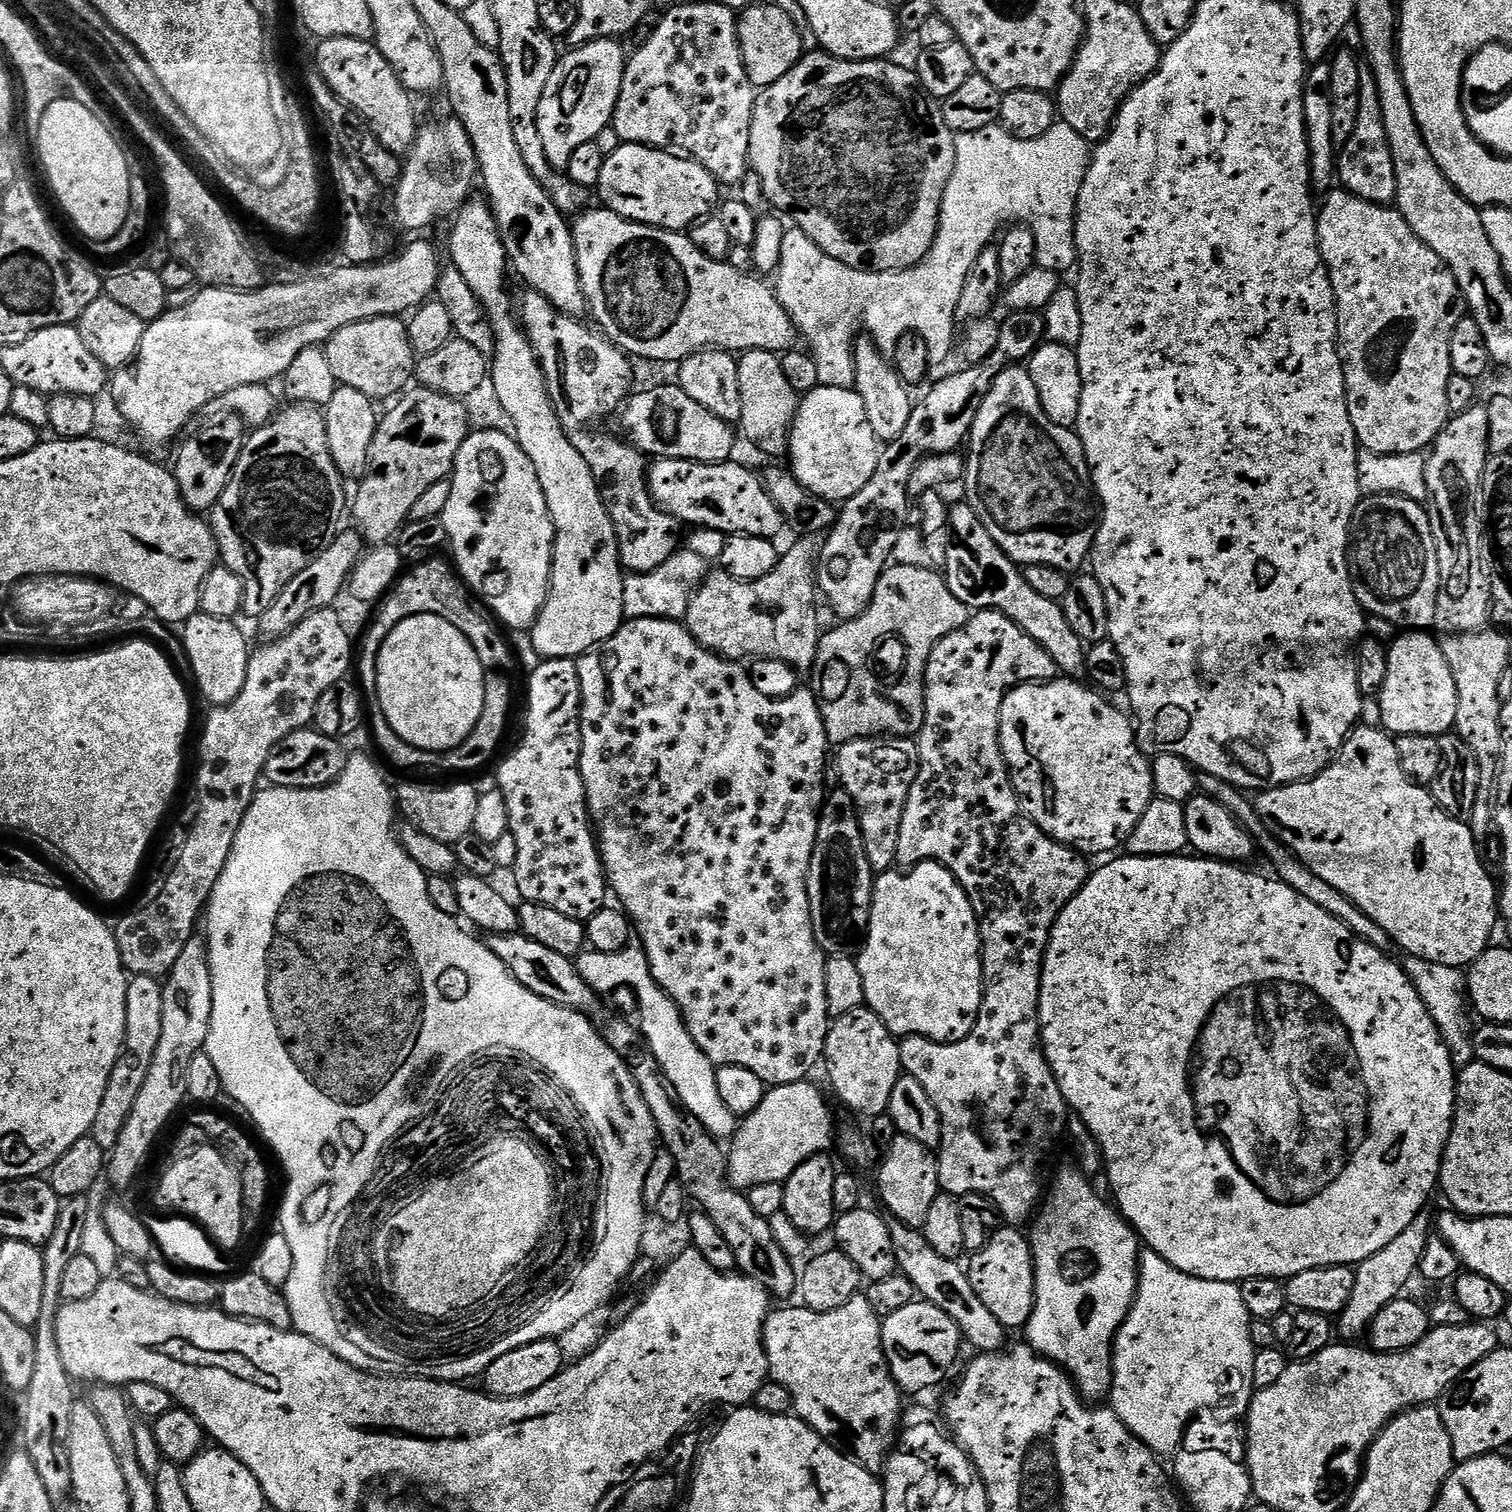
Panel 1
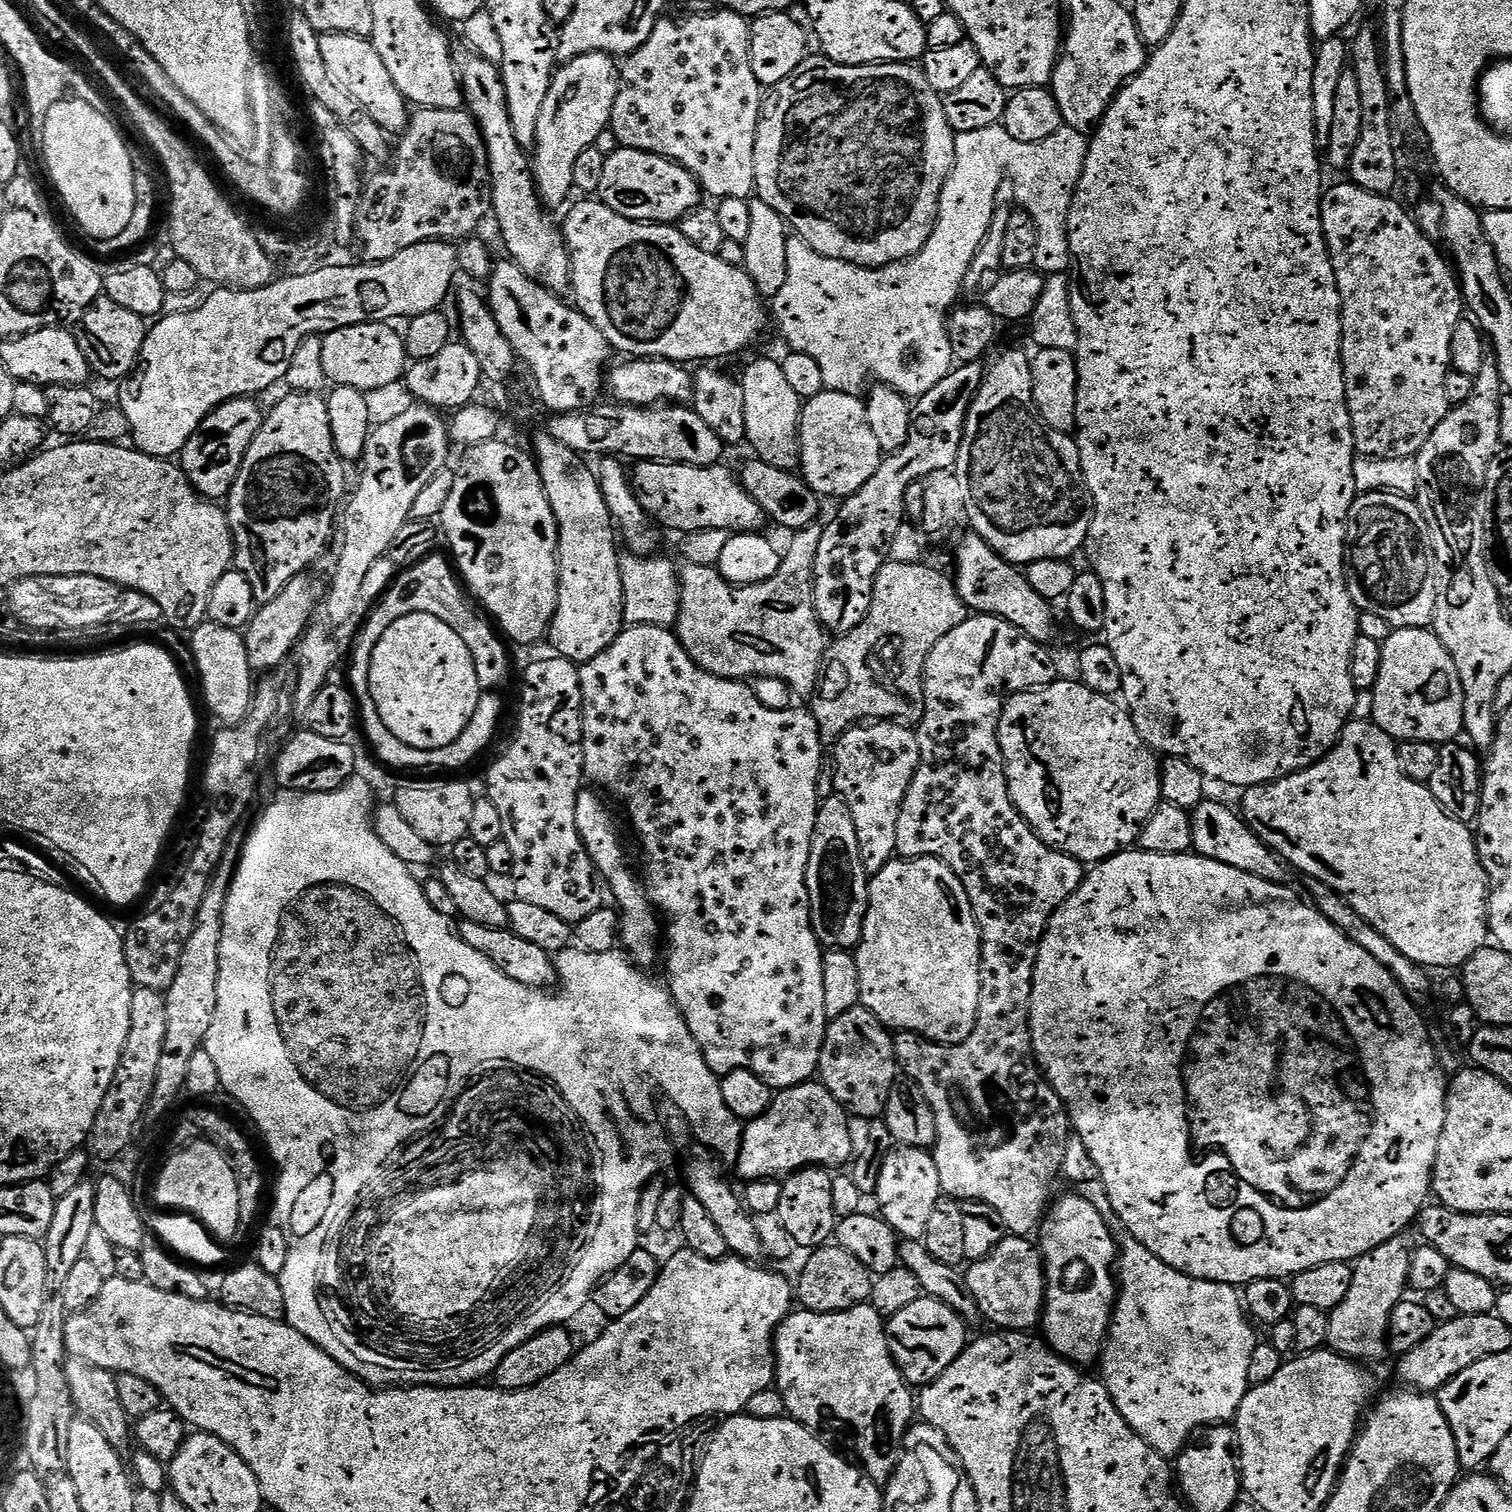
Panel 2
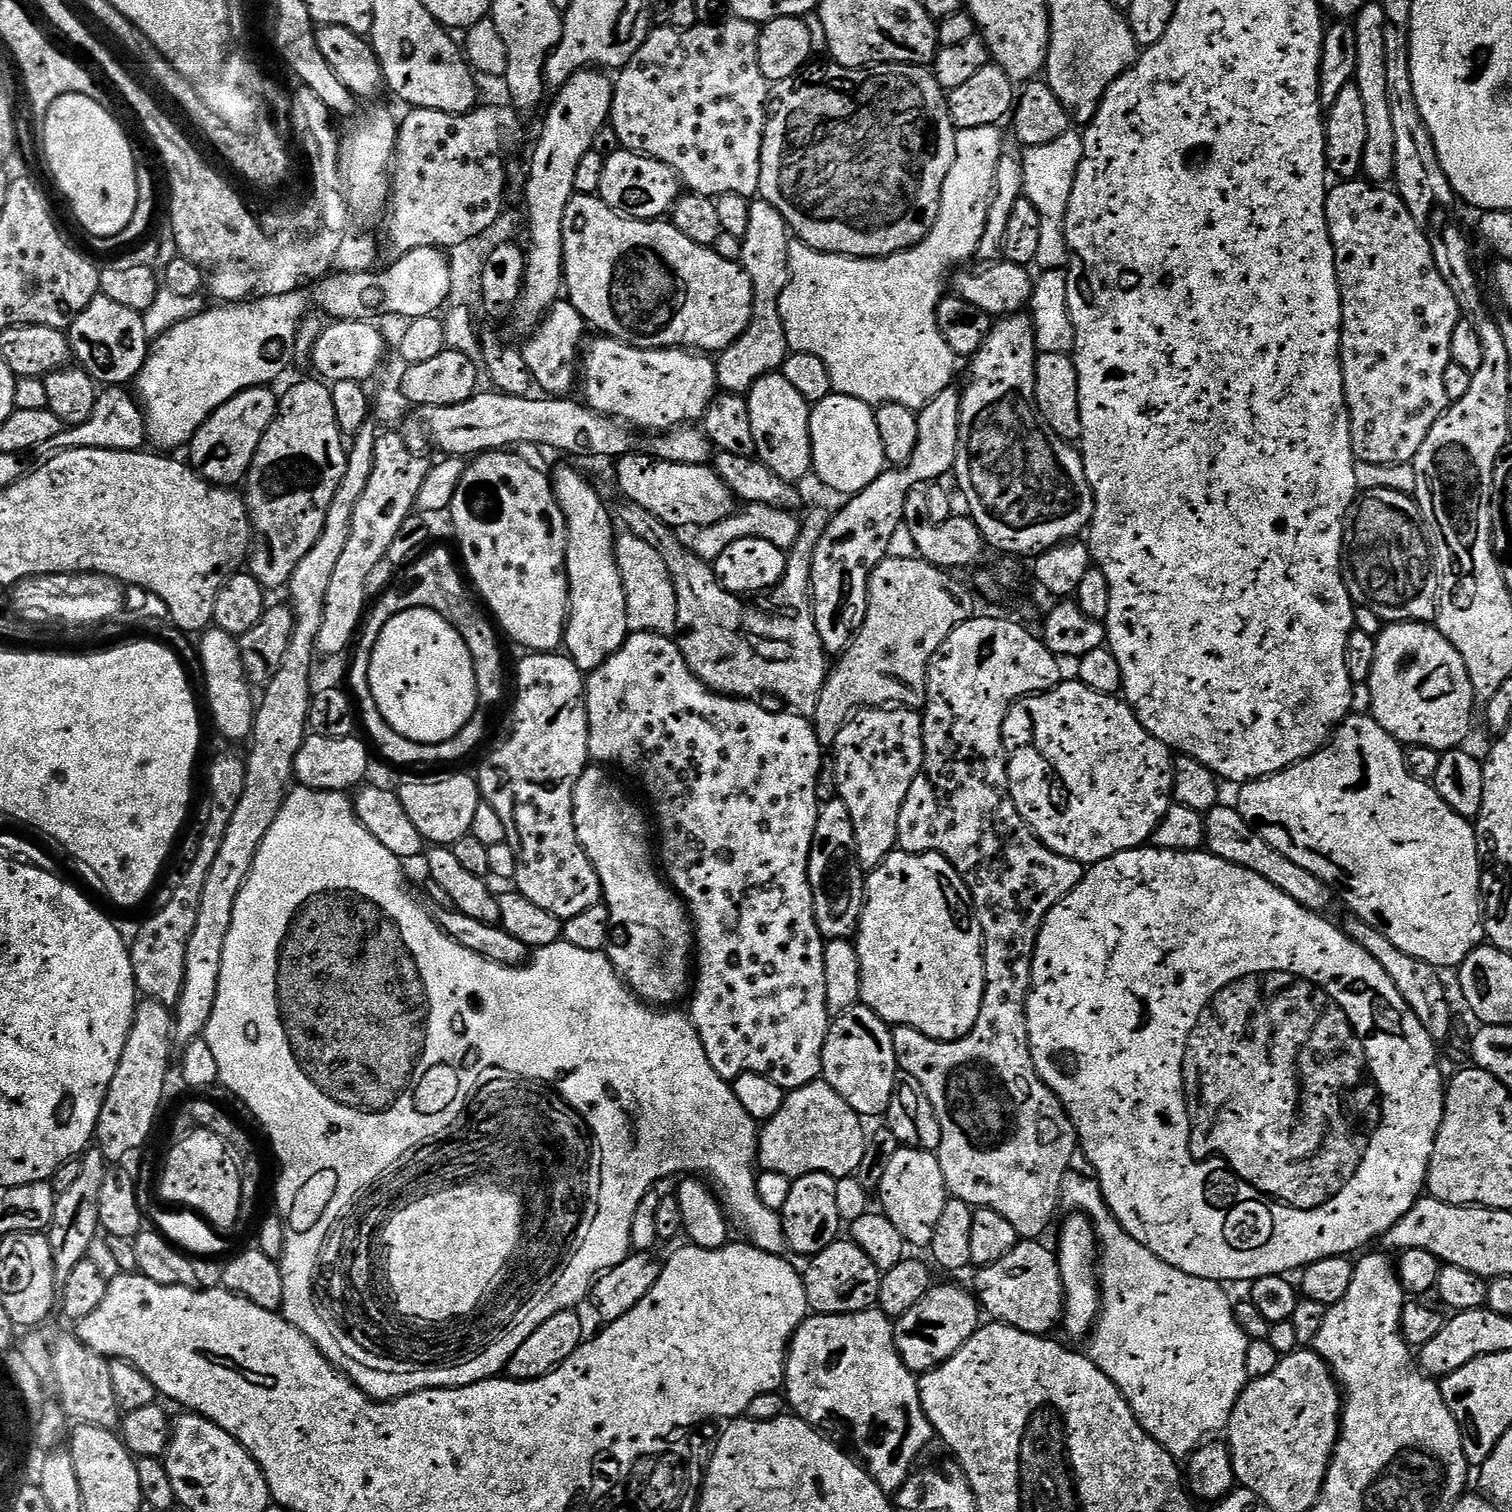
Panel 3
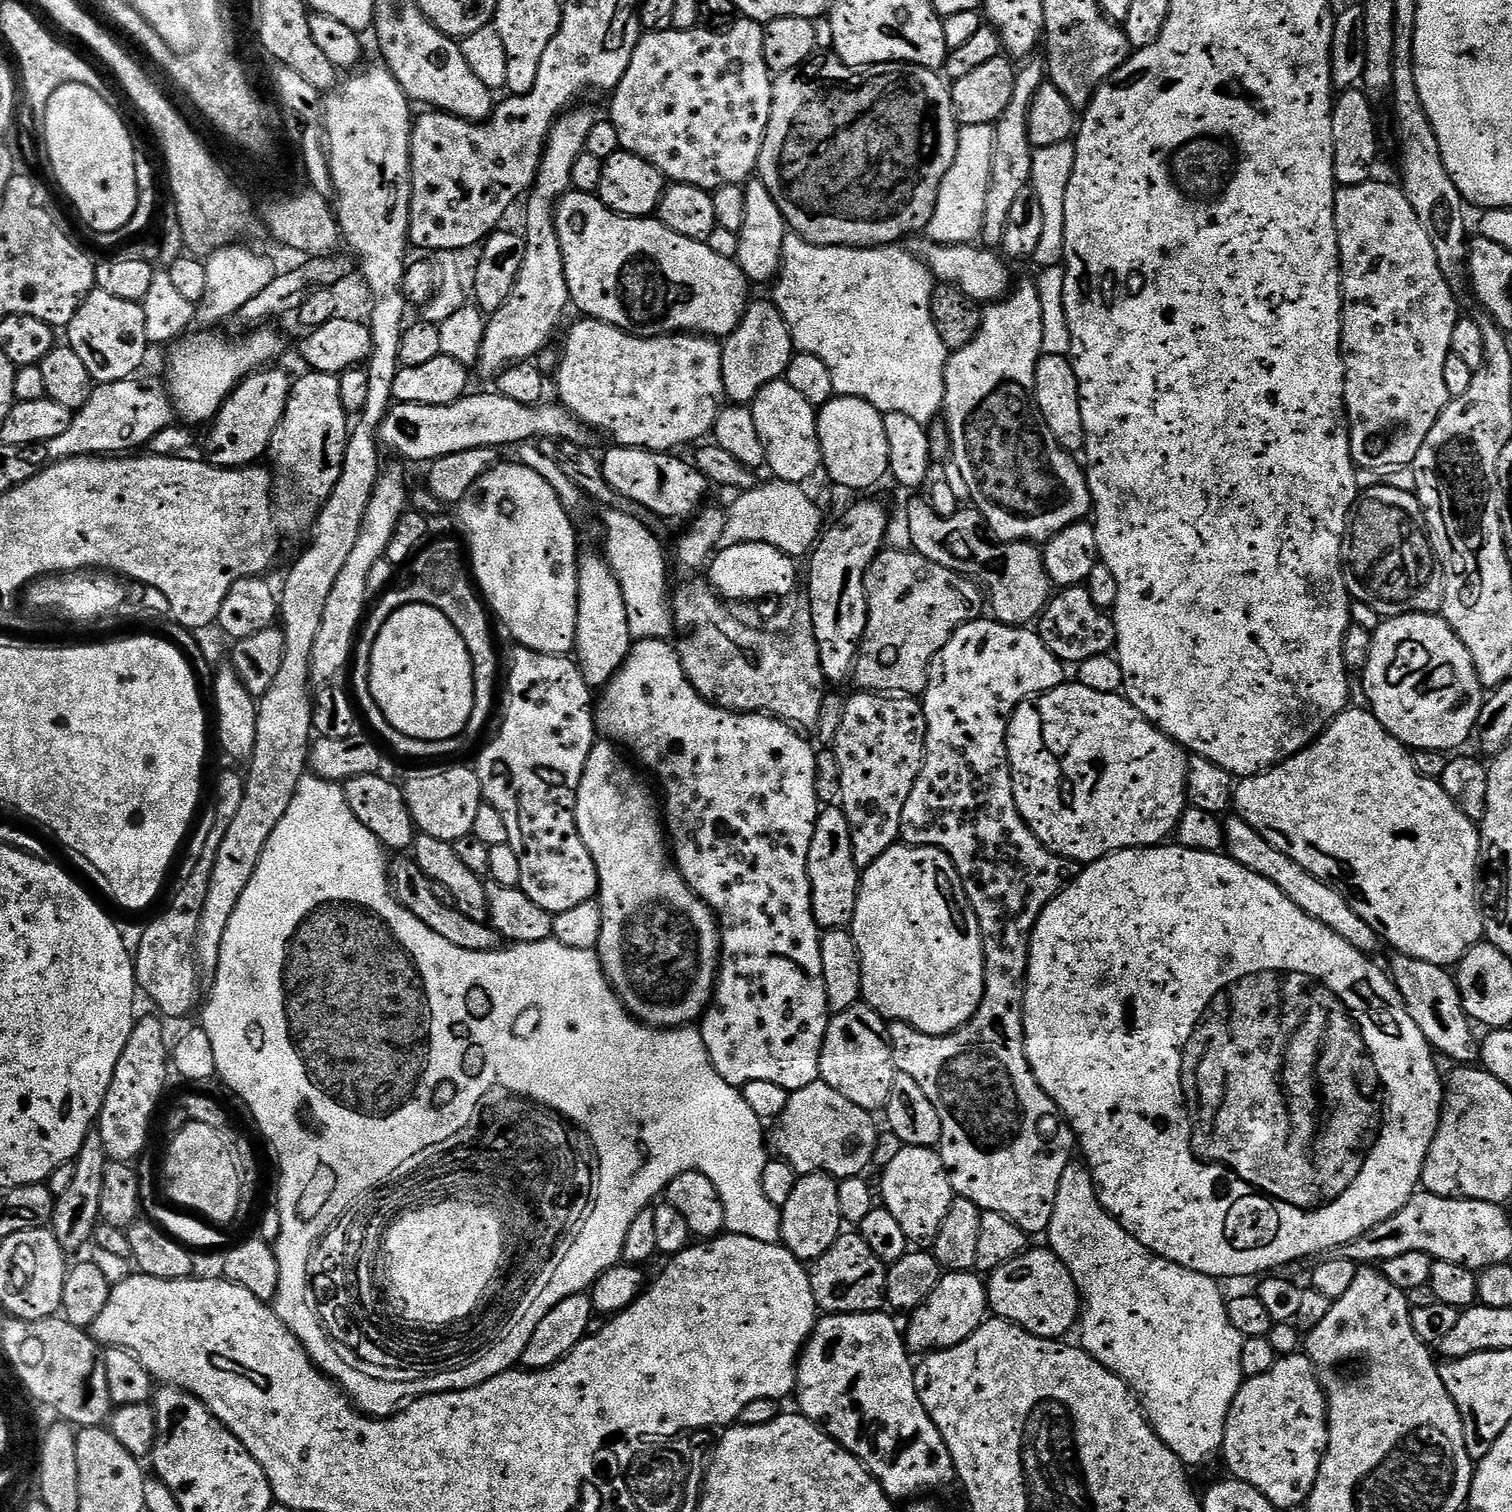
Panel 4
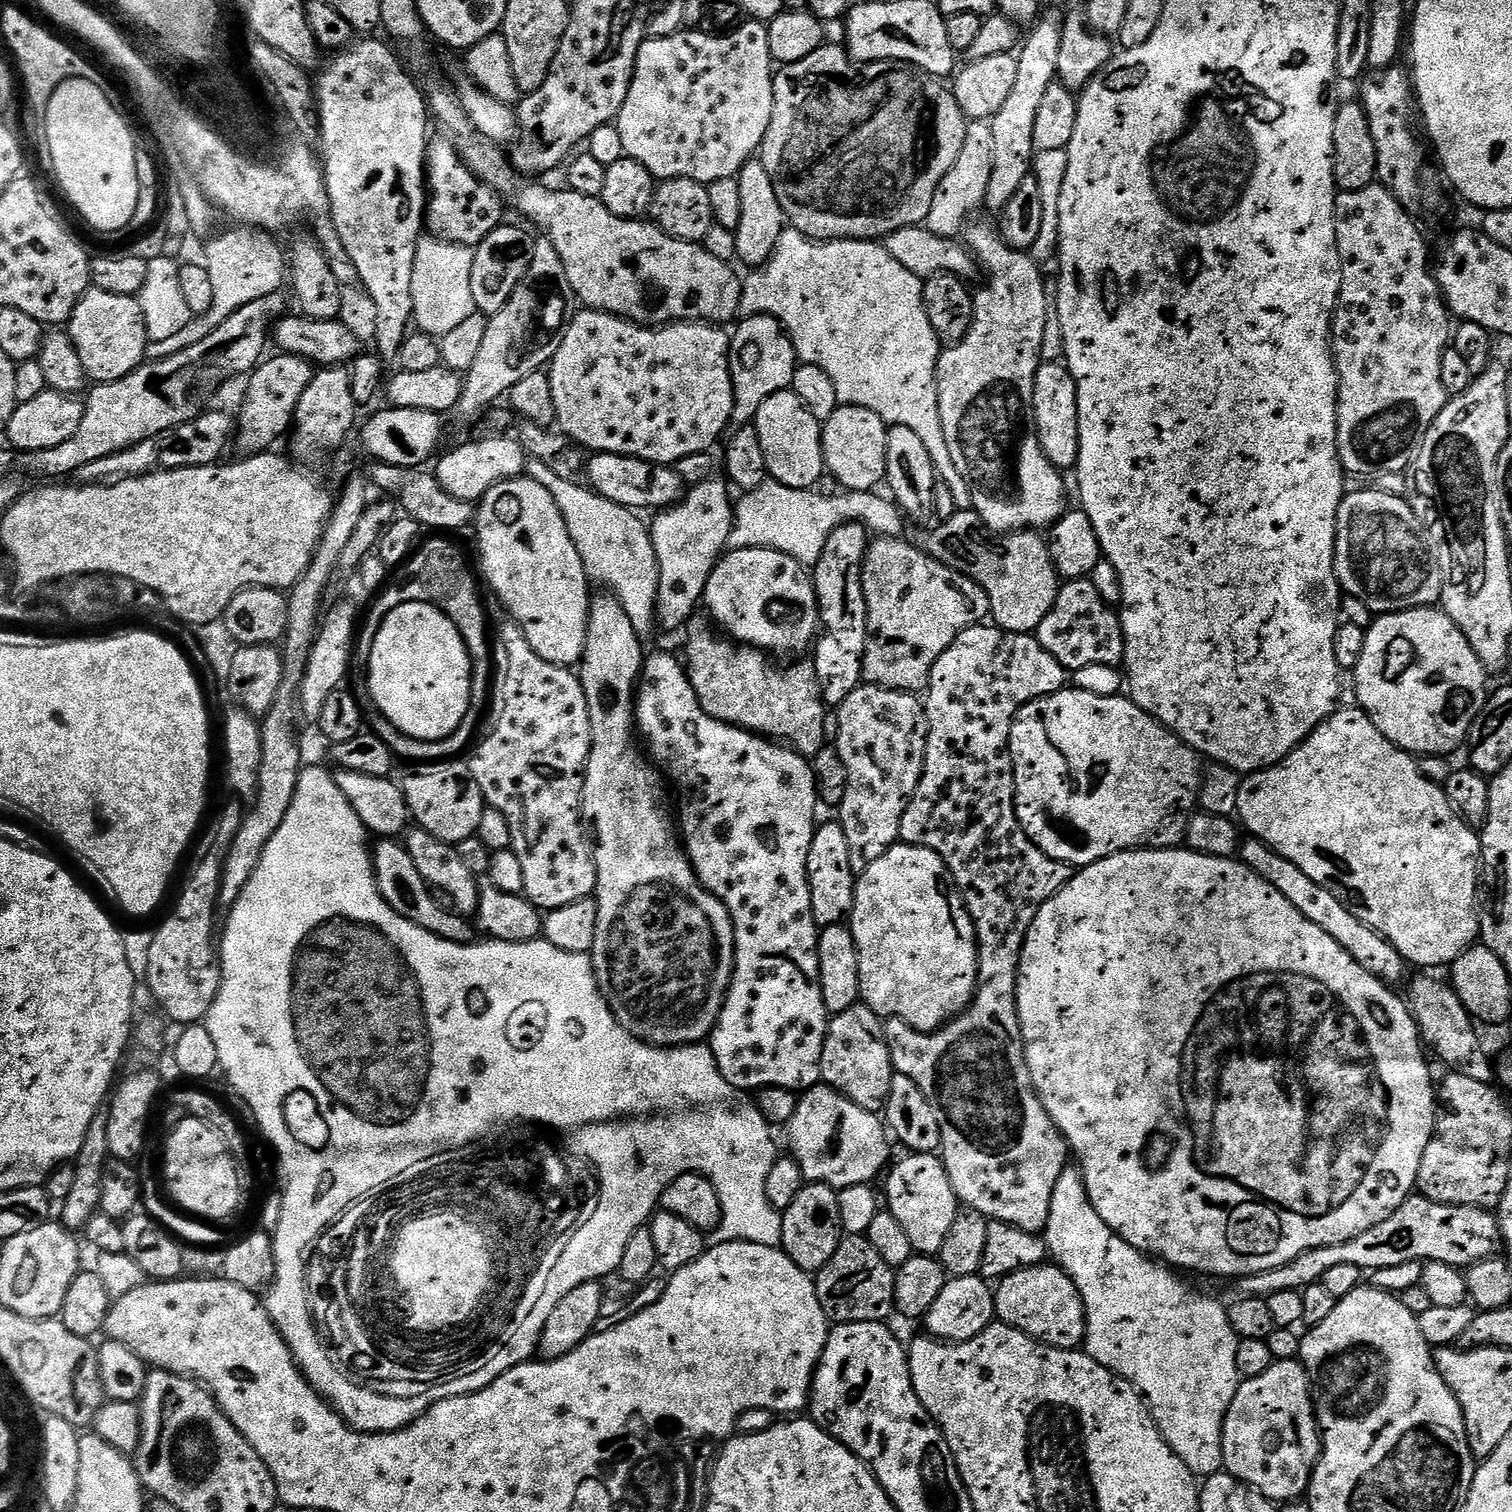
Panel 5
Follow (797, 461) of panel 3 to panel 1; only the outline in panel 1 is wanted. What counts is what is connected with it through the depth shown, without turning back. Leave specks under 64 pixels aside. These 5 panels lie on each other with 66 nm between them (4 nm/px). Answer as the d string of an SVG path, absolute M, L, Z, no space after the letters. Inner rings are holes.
M766 350L743 353L738 360L738 386L742 394L742 414L738 421L742 436L744 431L745 438L758 451L768 456L783 457L788 451L788 436L801 397L782 371L780 356Z

